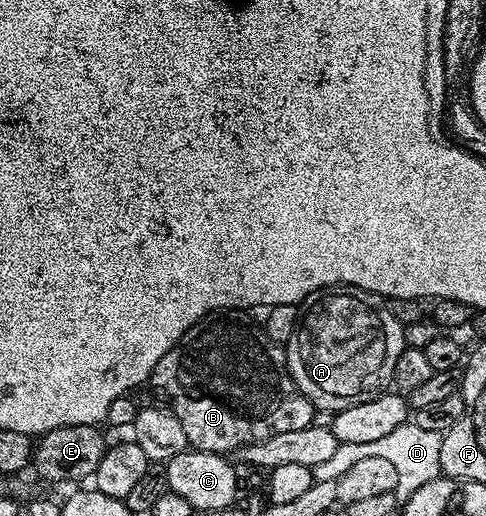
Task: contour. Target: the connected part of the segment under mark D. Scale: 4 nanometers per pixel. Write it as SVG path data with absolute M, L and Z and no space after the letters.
M413 421L401 423L392 433L380 437L380 441L368 441L364 445L352 445L351 443L339 443L336 453L332 453L329 461L324 465L316 465L312 468L314 481L336 481L344 472L350 468L350 464L360 461L360 457L384 457L396 469L397 485L394 487L394 494L399 500L406 500L420 489L420 485L428 485L428 481L439 478L442 466L440 465L440 445L442 444L443 432L433 432L427 429L420 429Z

